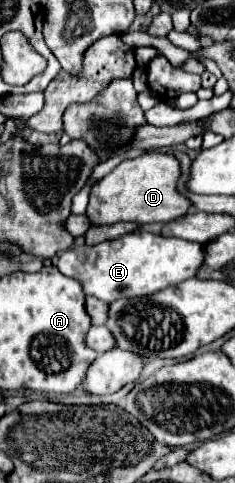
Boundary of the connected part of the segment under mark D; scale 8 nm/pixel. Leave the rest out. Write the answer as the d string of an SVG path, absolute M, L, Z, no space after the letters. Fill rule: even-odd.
M145 152L139 158L123 160L115 170L97 180L89 192L87 216L91 226L109 226L115 222L171 222L181 218L191 210L181 194L177 194L175 184L179 178L179 162L173 154L165 152Z

